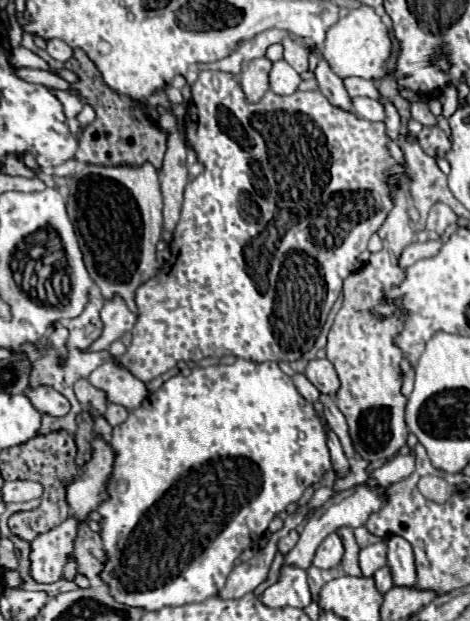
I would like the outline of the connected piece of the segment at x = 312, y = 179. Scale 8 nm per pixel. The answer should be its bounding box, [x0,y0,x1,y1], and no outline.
[119,70,407,382]

